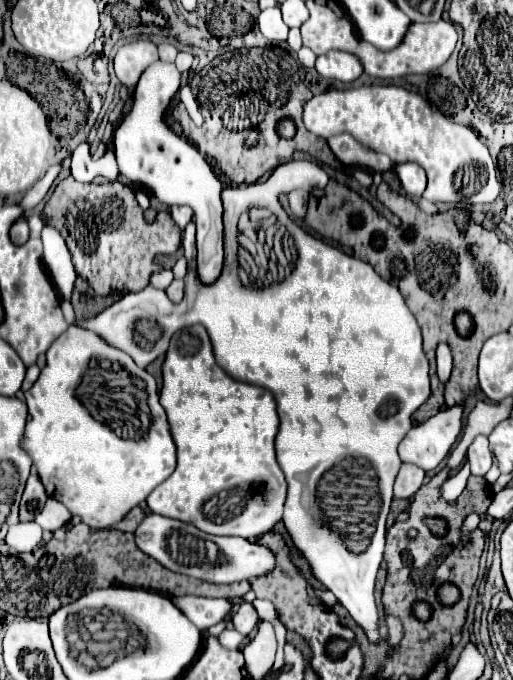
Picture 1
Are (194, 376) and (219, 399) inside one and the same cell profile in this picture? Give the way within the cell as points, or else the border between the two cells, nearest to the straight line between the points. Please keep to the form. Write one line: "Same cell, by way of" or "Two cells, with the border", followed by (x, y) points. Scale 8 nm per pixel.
Same cell, by way of (209, 387)

